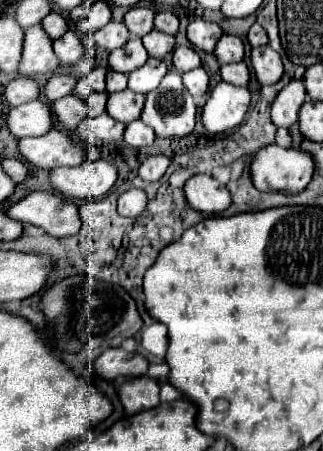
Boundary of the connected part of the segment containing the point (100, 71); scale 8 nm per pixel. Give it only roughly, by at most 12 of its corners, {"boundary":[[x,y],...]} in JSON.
{"boundary":[[95,66],[79,80],[75,92],[85,96],[105,90],[107,66]]}

